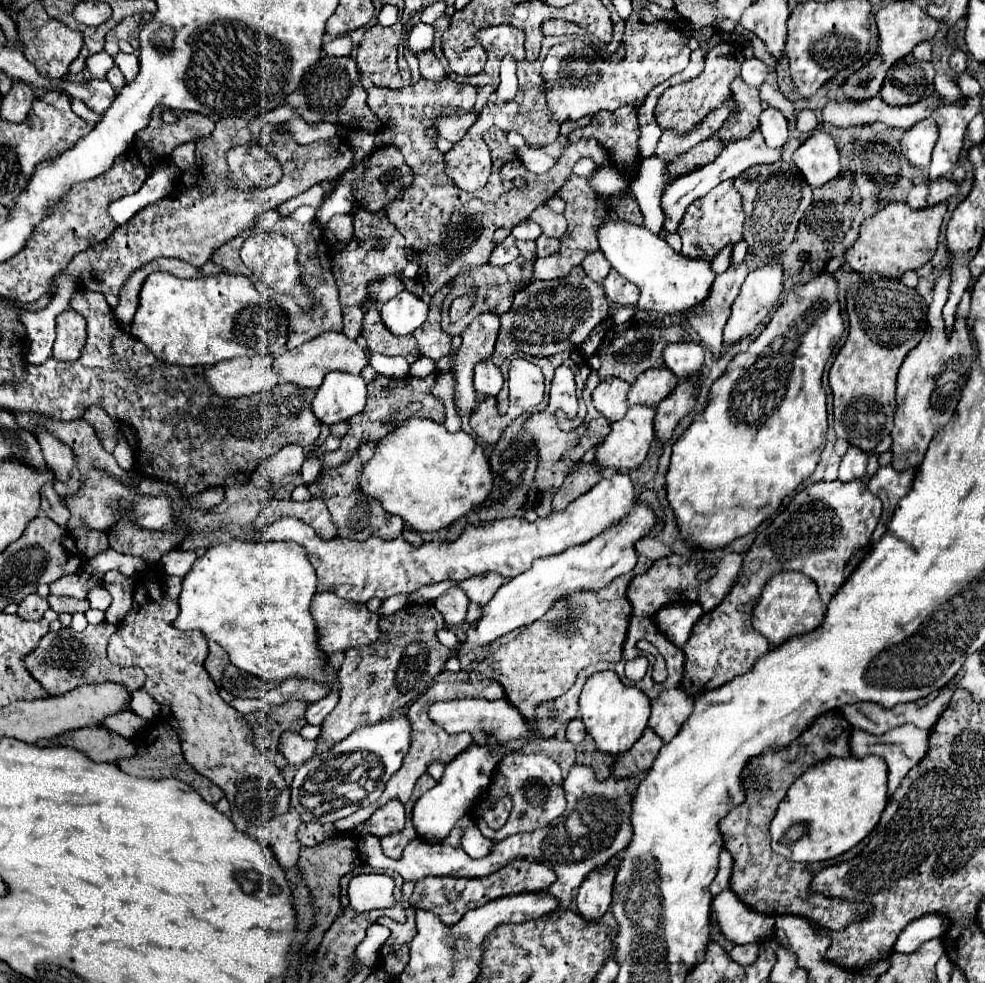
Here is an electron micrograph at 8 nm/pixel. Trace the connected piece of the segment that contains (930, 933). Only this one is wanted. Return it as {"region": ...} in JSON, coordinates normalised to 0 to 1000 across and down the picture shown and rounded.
{"region":[[[953,930],[935,932],[913,950],[913,954],[909,958],[909,966],[923,970],[923,968],[931,966],[931,962],[935,962],[937,958],[957,952],[961,942],[963,942],[961,934],[955,934]]]}

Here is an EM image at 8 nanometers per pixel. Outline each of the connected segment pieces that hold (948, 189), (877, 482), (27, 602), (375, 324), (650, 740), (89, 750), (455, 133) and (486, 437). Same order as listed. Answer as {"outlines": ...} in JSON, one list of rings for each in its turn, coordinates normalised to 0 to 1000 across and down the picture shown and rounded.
{"outlines":[[[[953,181],[951,185],[943,185],[943,208],[961,205],[965,199],[974,195],[974,187],[961,181]]],[[[896,474],[890,478],[890,482],[882,488],[880,496],[884,503],[888,503],[896,511],[896,523],[892,527],[890,537],[884,543],[884,551],[892,551],[894,545],[901,539],[901,531],[907,525],[907,519],[911,511],[925,498],[929,488],[929,476],[921,476],[917,480],[907,478],[907,474]]],[[[29,604],[27,608],[23,608],[23,612],[19,614],[17,625],[25,631],[40,631],[44,629],[44,623],[50,619],[48,608],[40,606],[40,604]]],[[[381,311],[375,313],[375,317],[371,319],[371,328],[369,328],[369,340],[366,340],[375,352],[377,358],[385,358],[391,362],[411,362],[411,364],[425,364],[425,354],[423,354],[423,346],[415,340],[411,344],[403,344],[401,340],[395,340],[395,336],[391,336],[385,315]]],[[[655,741],[653,749],[641,759],[641,763],[624,773],[624,777],[620,779],[622,789],[639,791],[643,787],[655,785],[661,779],[661,775],[665,773],[671,759],[673,759],[671,749],[667,749],[661,741]]],[[[105,739],[80,741],[52,753],[40,753],[38,757],[40,759],[72,759],[80,765],[86,765],[96,775],[113,775],[113,777],[117,777],[121,771],[133,771],[139,765],[139,759],[135,753],[125,751]]],[[[484,108],[480,114],[466,114],[466,116],[458,116],[458,118],[450,118],[446,120],[446,136],[450,140],[454,140],[456,144],[466,144],[470,140],[470,136],[476,132],[476,128],[480,126],[482,122],[482,116],[484,116]]],[[[492,405],[478,423],[478,437],[496,454],[506,450],[509,437],[517,431],[511,423],[507,423],[503,411],[503,405]]]]}

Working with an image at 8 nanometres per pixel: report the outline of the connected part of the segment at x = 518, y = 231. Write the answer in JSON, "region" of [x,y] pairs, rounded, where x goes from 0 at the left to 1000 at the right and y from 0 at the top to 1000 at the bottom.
{"region":[[[533,224],[533,226],[529,226],[527,230],[521,232],[521,240],[525,244],[545,244],[549,240],[549,232],[547,232],[547,228]]]}

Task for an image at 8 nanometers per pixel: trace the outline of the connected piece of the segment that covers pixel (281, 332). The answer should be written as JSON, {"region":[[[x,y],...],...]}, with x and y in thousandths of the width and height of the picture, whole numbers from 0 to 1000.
{"region":[[[155,277],[147,283],[143,291],[141,311],[133,328],[133,340],[165,368],[184,372],[216,372],[224,366],[241,362],[279,362],[283,356],[289,354],[291,348],[291,321],[277,305],[269,305],[249,281],[224,277],[210,283],[184,285],[168,277]]]}

